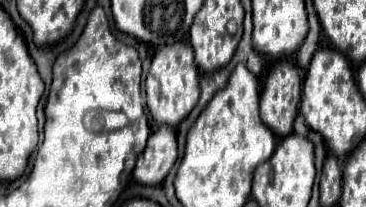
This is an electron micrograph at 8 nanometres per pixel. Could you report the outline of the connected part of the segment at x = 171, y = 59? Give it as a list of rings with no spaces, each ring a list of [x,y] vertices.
[[[176,42],[172,46],[162,46],[154,54],[152,66],[146,78],[146,104],[152,118],[158,124],[172,124],[172,128],[176,128],[182,122],[182,118],[186,118],[190,110],[198,104],[198,98],[200,98],[198,78],[200,78],[200,70],[194,60],[194,52],[190,44]]]

